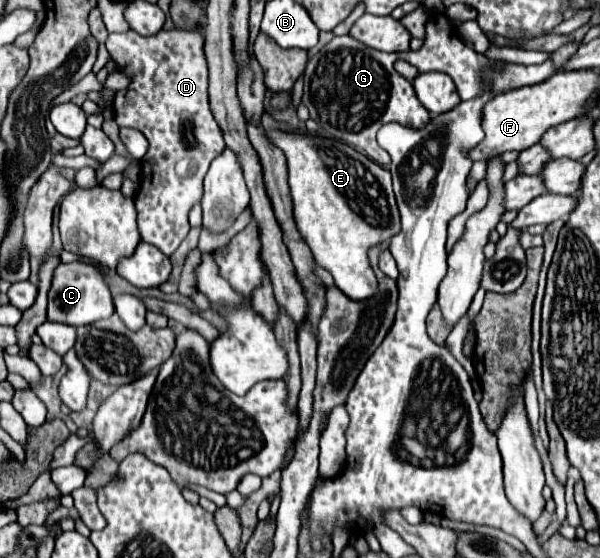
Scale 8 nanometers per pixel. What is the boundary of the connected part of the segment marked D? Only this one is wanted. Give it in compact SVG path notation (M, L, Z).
M127 30L121 34L109 34L107 50L113 62L119 66L119 72L129 76L129 88L125 96L119 92L113 100L115 120L119 126L139 130L149 140L149 150L141 160L139 192L134 199L139 232L145 242L171 256L189 234L187 214L195 204L201 202L203 178L209 170L209 164L225 148L221 128L217 126L207 100L207 62L203 54L203 36L199 32L185 30L161 30L155 36L141 36L133 30Z

